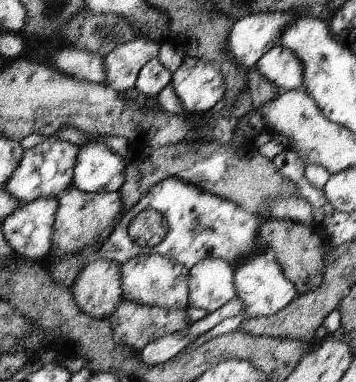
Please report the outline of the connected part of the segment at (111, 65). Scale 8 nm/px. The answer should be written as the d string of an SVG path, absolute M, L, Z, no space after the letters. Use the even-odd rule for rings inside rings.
M143 37L116 45L111 52L103 55L107 72L105 83L117 92L136 88L139 71L147 62L158 58L159 49L158 43Z

